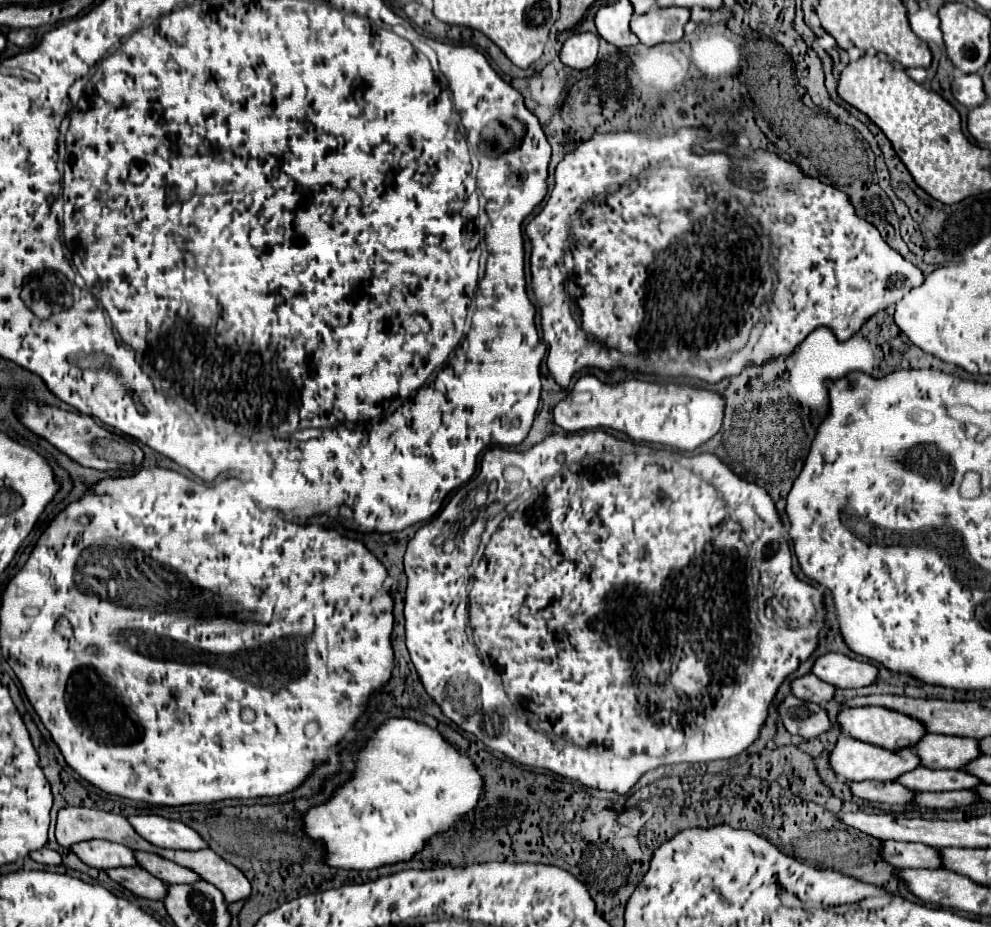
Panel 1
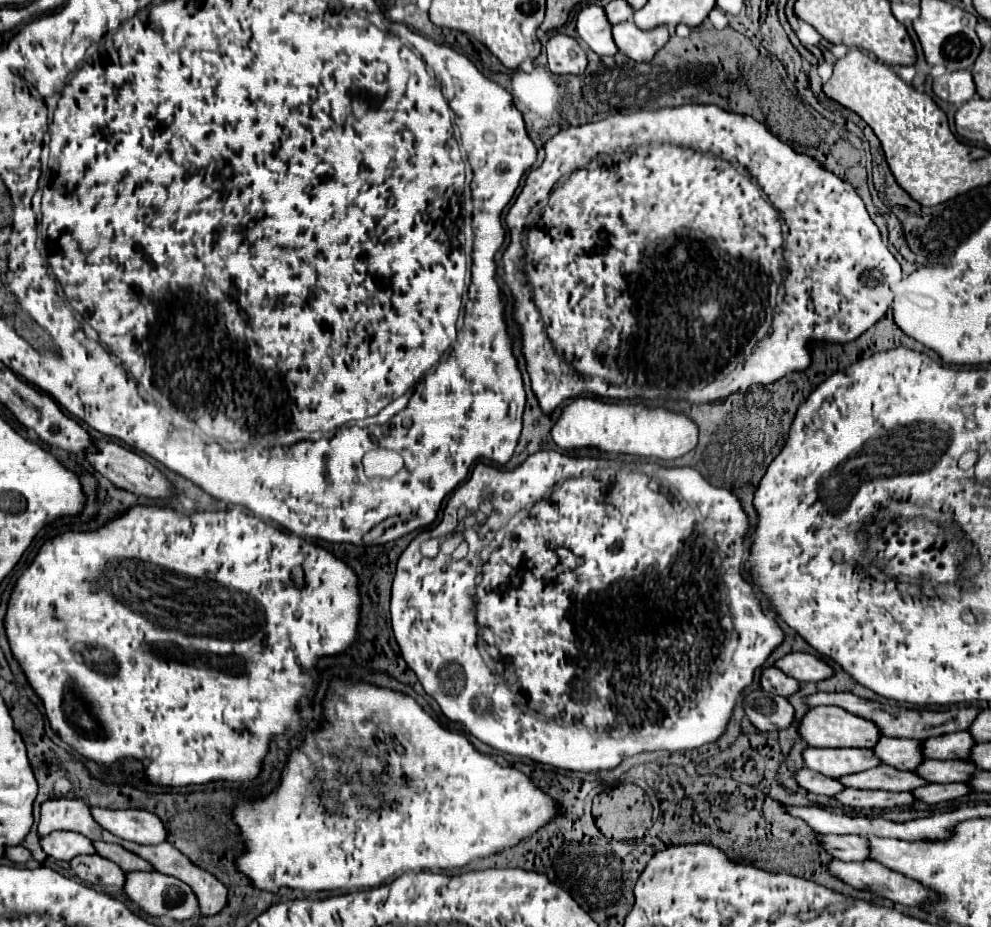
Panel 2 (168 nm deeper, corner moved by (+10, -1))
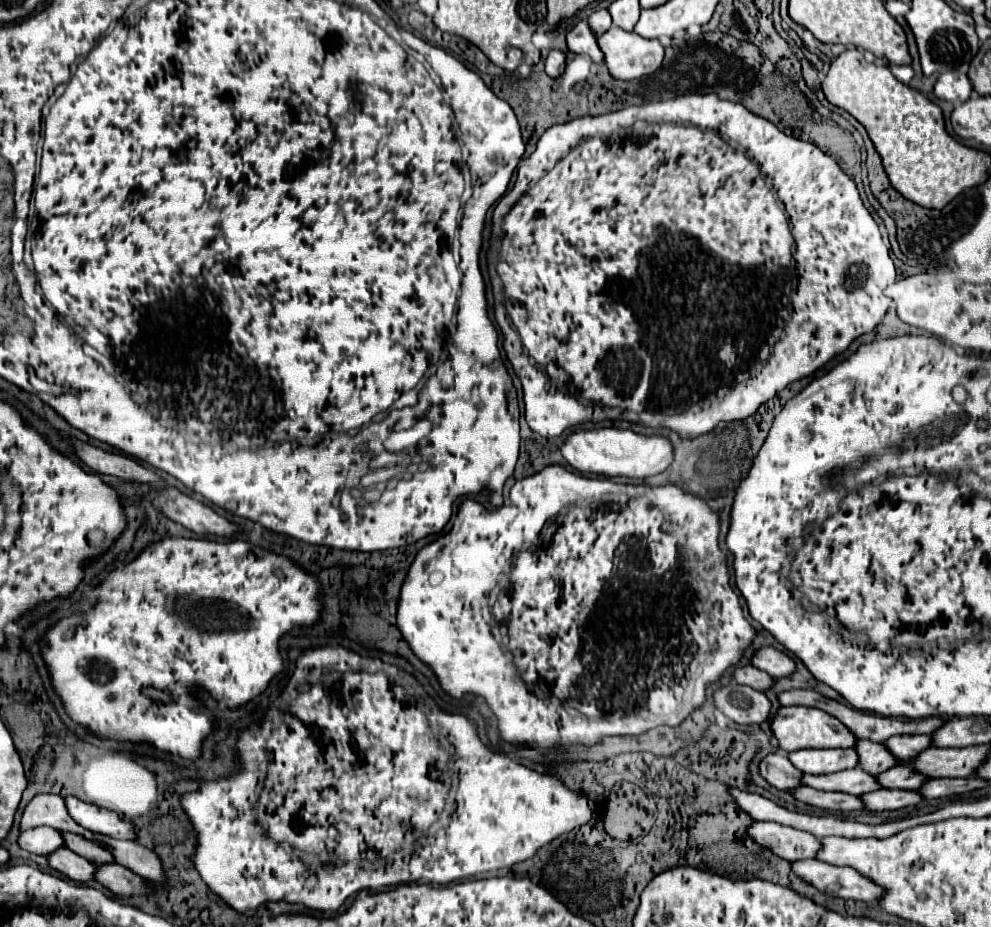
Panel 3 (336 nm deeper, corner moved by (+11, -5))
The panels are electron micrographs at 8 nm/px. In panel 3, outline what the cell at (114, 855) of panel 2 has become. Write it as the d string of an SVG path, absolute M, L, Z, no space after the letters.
M61 832L61 834L63 834L63 838L65 838L65 846L67 846L69 850L77 852L79 856L87 858L89 862L93 862L93 864L115 862L113 856L111 856L107 850L103 850L101 846L97 846L95 842L89 842L87 838L81 838L81 836L77 836L77 834L69 834L69 832Z

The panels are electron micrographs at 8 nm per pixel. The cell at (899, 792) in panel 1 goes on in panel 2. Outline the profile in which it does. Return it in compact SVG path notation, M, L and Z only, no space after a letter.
M802 768L796 772L796 782L806 790L810 790L814 794L824 794L824 796L834 796L834 794L840 794L842 790L846 790L846 786L842 786L842 782L828 778L824 774L818 774L814 770L808 770L808 768Z

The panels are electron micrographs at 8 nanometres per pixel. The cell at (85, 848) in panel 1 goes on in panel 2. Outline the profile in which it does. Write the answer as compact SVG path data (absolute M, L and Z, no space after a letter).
M52 832L40 840L42 850L56 860L72 860L82 854L96 854L94 844L78 832Z

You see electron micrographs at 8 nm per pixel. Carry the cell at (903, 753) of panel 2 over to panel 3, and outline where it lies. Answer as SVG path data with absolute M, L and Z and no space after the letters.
M857 740L855 750L859 756L861 768L873 776L881 774L897 764L897 758L893 758L893 754L889 754L889 750L883 744L869 742L869 740Z

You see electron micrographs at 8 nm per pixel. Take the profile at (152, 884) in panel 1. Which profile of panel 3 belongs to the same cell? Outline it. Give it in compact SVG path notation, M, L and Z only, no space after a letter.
M69 848L55 850L55 854L49 854L47 860L49 860L51 868L55 868L57 872L65 874L67 878L71 878L75 882L91 882L93 880L95 866L89 860L81 858L79 854L71 852Z

